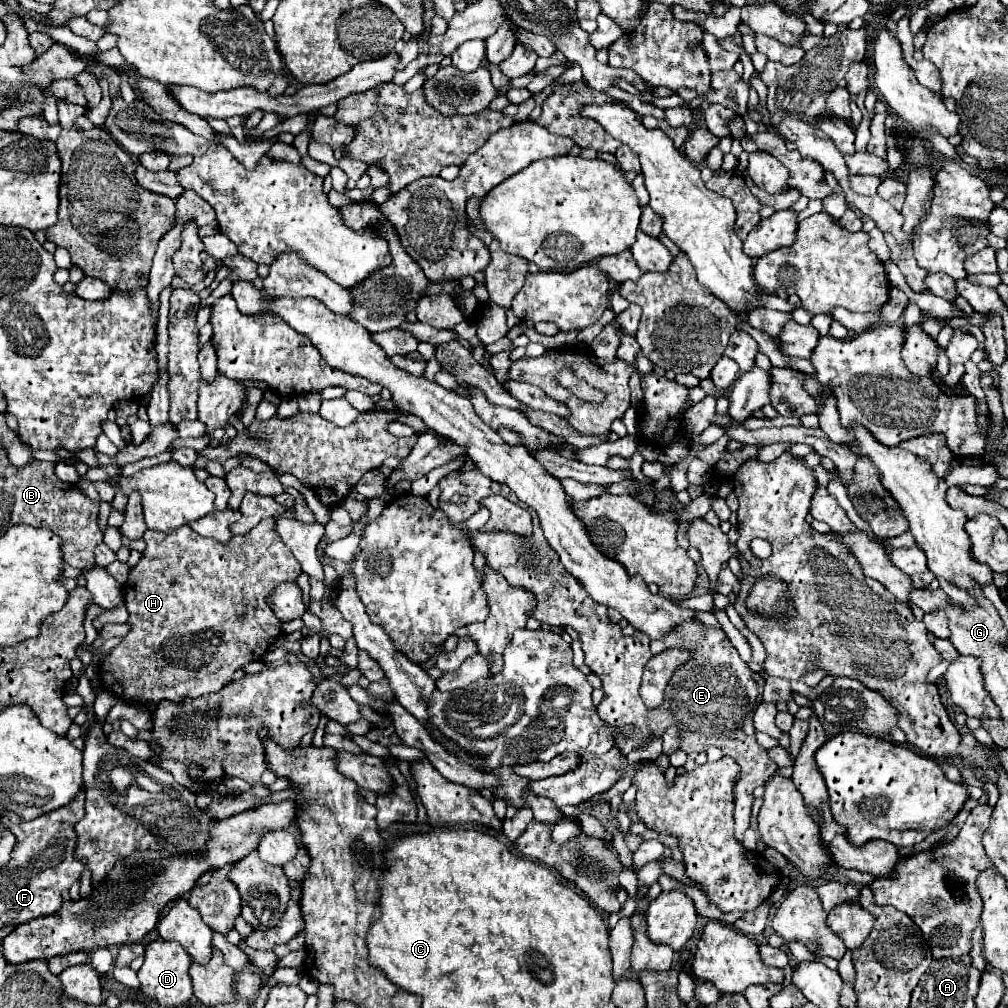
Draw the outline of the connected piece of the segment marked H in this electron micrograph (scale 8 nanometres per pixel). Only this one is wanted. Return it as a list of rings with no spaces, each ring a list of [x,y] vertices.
[[[264,519],[248,535],[234,535],[228,545],[202,537],[188,525],[172,533],[146,531],[144,541],[146,551],[140,563],[130,569],[124,587],[124,601],[130,613],[126,623],[130,631],[102,661],[100,687],[128,703],[158,703],[162,699],[182,701],[184,697],[216,693],[232,683],[236,669],[260,661],[264,649],[284,633],[282,621],[274,617],[266,599],[274,585],[294,581],[302,573],[300,563],[276,533],[274,519]]]

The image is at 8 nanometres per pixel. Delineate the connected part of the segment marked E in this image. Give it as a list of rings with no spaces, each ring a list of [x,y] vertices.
[[[465,471],[465,472],[451,472],[442,477],[438,481],[438,487],[440,487],[440,497],[438,497],[438,505],[440,509],[446,513],[446,517],[450,517],[452,523],[464,527],[466,521],[478,511],[478,505],[482,499],[486,499],[488,495],[502,495],[506,497],[508,501],[524,507],[530,511],[532,515],[532,523],[534,523],[534,535],[530,535],[530,539],[518,539],[518,535],[510,535],[510,533],[504,533],[504,531],[468,531],[468,539],[474,547],[476,553],[482,553],[488,567],[494,567],[494,571],[498,571],[510,585],[514,587],[522,587],[530,593],[534,593],[536,597],[536,609],[534,609],[534,619],[538,619],[540,623],[546,623],[546,625],[566,625],[566,627],[572,627],[580,633],[580,639],[584,643],[584,653],[586,653],[586,665],[590,667],[592,673],[596,673],[600,679],[602,679],[602,689],[604,689],[604,699],[600,701],[598,705],[598,715],[610,723],[610,725],[630,725],[634,723],[636,725],[636,733],[632,737],[616,737],[616,745],[628,753],[632,751],[634,747],[640,747],[646,743],[648,735],[662,735],[668,725],[678,725],[682,735],[680,735],[680,749],[686,751],[686,753],[700,753],[706,751],[708,747],[718,747],[722,749],[724,755],[732,757],[740,767],[742,767],[742,773],[738,777],[738,783],[734,787],[734,797],[736,797],[736,809],[734,809],[734,821],[736,821],[736,839],[742,841],[744,839],[744,831],[750,827],[750,809],[752,809],[752,791],[754,787],[758,785],[764,785],[766,779],[778,769],[778,765],[768,757],[766,749],[758,745],[756,741],[756,735],[754,735],[754,725],[752,725],[752,715],[754,715],[754,709],[760,705],[760,695],[762,689],[764,689],[764,679],[758,677],[758,673],[750,671],[748,665],[740,659],[736,647],[730,643],[730,639],[726,637],[726,633],[718,627],[708,627],[704,625],[702,621],[694,619],[694,623],[682,623],[682,629],[678,631],[682,637],[692,637],[692,645],[696,647],[696,657],[692,661],[686,663],[686,667],[682,667],[676,675],[676,679],[680,679],[680,689],[674,689],[672,685],[672,695],[670,695],[670,701],[666,701],[662,707],[658,709],[646,709],[646,705],[642,703],[640,695],[638,695],[638,677],[642,677],[642,669],[646,665],[646,661],[650,657],[654,657],[654,653],[660,653],[668,647],[676,647],[680,645],[674,635],[676,631],[670,631],[670,635],[664,635],[662,639],[646,639],[646,635],[638,633],[634,637],[624,637],[622,635],[622,629],[618,623],[612,623],[606,615],[606,607],[594,603],[594,599],[590,599],[590,595],[586,595],[586,589],[578,583],[578,579],[574,579],[574,575],[570,575],[558,555],[554,555],[554,549],[546,543],[546,537],[542,535],[542,529],[540,529],[540,523],[538,523],[538,517],[534,515],[534,511],[530,507],[526,507],[526,503],[518,501],[518,497],[508,489],[508,487],[502,487],[500,483],[494,483],[492,479],[486,479],[486,475],[482,475],[480,471]]]

